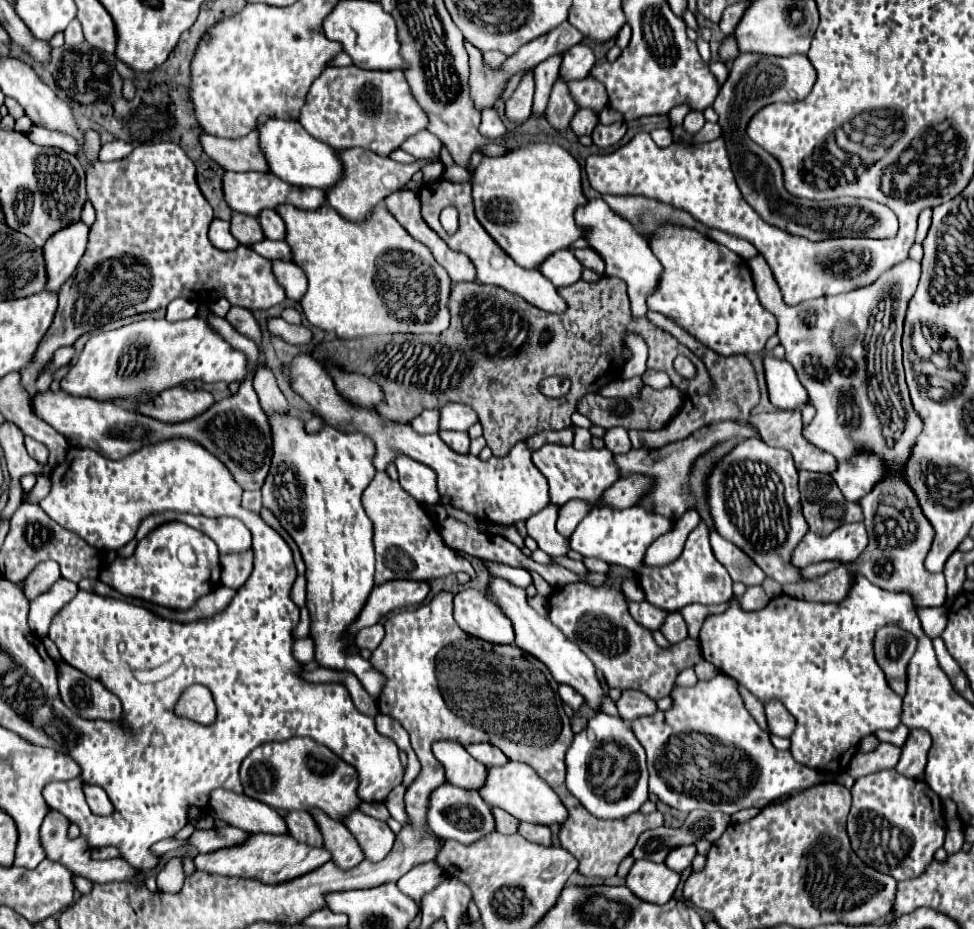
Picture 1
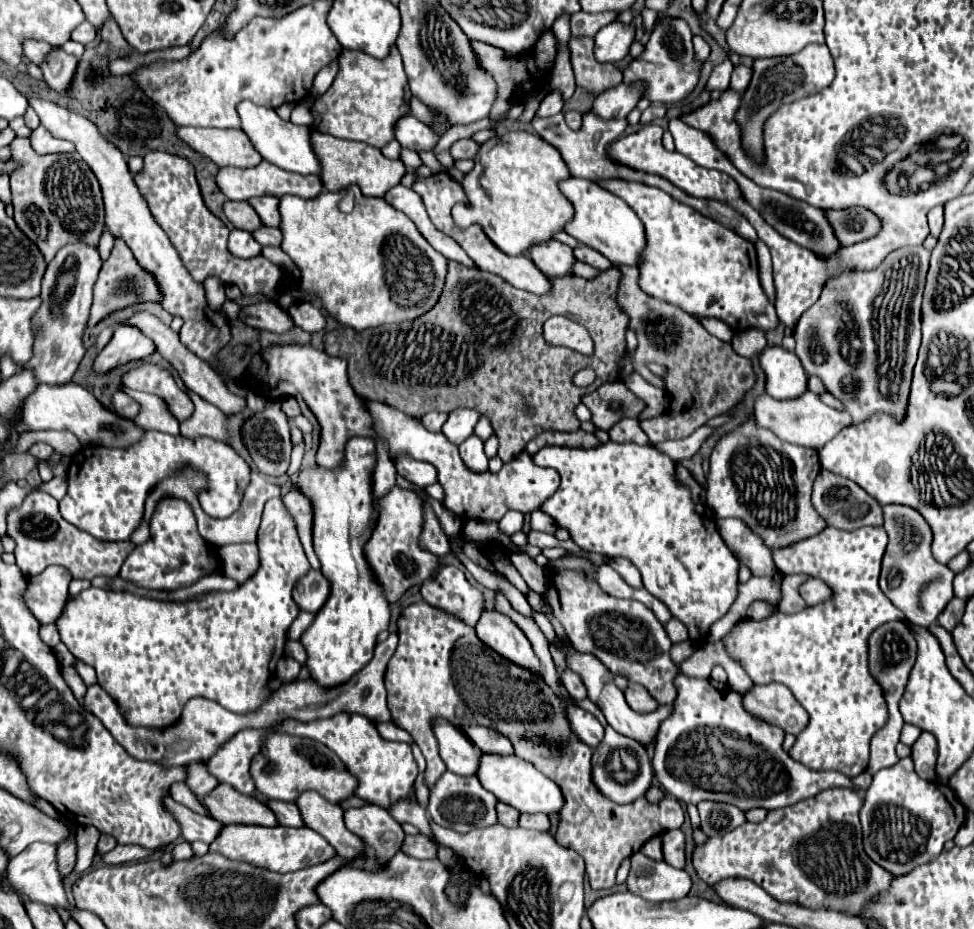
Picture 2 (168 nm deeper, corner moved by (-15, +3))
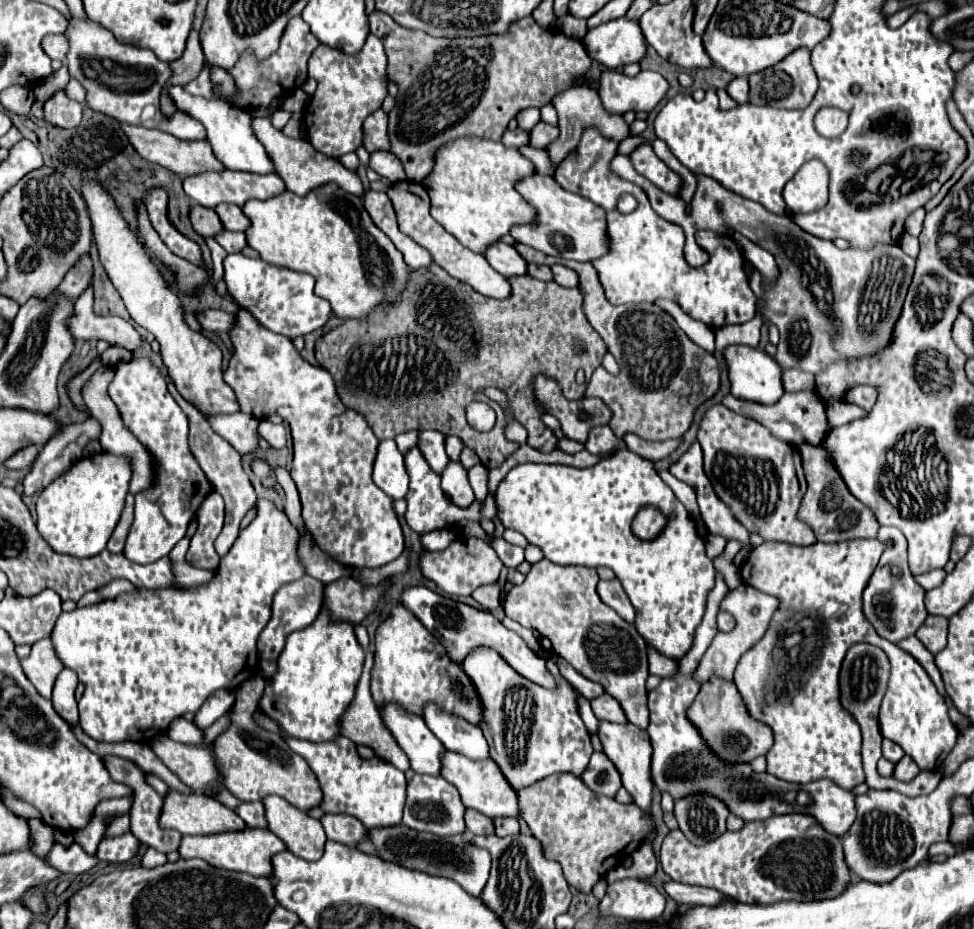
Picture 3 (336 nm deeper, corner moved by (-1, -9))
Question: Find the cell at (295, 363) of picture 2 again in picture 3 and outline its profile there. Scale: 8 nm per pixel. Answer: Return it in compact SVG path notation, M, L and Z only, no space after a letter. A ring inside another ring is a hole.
M247 310L237 312L237 324L229 332L235 352L225 370L223 378L233 388L241 412L263 420L271 414L279 414L291 426L293 436L293 464L291 478L297 484L301 504L303 504L303 522L313 534L317 546L329 554L333 560L351 566L351 568L379 568L395 560L403 552L403 530L393 508L393 498L385 496L381 488L373 482L373 462L377 456L379 440L365 422L361 414L349 410L337 396L335 382L331 374L321 366L311 366L291 344L289 338L275 334L261 326L253 314Z

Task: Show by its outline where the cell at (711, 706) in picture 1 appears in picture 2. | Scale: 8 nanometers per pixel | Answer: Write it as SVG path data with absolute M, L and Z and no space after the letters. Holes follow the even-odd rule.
M681 672L675 676L675 688L677 688L677 698L673 702L673 710L669 718L661 724L655 740L653 772L659 784L677 800L685 804L687 802L697 804L701 800L727 802L747 812L751 808L765 808L765 810L785 808L797 804L799 800L811 798L827 788L857 790L857 786L849 780L849 776L843 776L835 770L813 772L807 766L795 762L781 746L785 732L777 726L755 720L751 714L747 714L741 706L741 694L729 688L721 692L717 690L715 682L707 678L689 678Z

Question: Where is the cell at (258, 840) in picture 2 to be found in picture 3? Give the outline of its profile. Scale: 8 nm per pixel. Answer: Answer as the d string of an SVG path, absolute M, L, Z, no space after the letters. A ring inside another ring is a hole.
M245 828L241 832L227 832L227 834L211 834L211 836L185 836L179 848L181 858L201 858L213 864L215 868L233 870L233 872L247 872L251 876L271 876L273 864L271 858L277 852L285 850L285 842L277 838L271 830L261 828Z

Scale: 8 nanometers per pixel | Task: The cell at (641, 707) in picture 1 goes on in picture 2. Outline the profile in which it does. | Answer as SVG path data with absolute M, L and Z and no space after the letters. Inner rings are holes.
M629 682L629 686L625 688L625 700L627 704L635 710L635 712L653 712L659 704L653 700L651 694L647 694L647 690L635 682Z

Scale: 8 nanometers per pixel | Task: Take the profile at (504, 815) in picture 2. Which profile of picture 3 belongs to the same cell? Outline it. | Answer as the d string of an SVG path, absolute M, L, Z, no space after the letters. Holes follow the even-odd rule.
M467 810L465 814L467 814L465 824L467 824L467 830L471 834L493 834L495 832L491 818L487 818L487 816L483 816L481 812L475 812L475 810Z

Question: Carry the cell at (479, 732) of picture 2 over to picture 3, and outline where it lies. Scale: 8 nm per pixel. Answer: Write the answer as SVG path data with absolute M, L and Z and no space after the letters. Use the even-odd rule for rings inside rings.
M433 704L425 706L423 718L429 730L445 744L447 750L463 754L471 760L489 758L489 746L481 728L473 724L465 724L465 720L457 720L457 716L449 716L449 712L437 712Z

